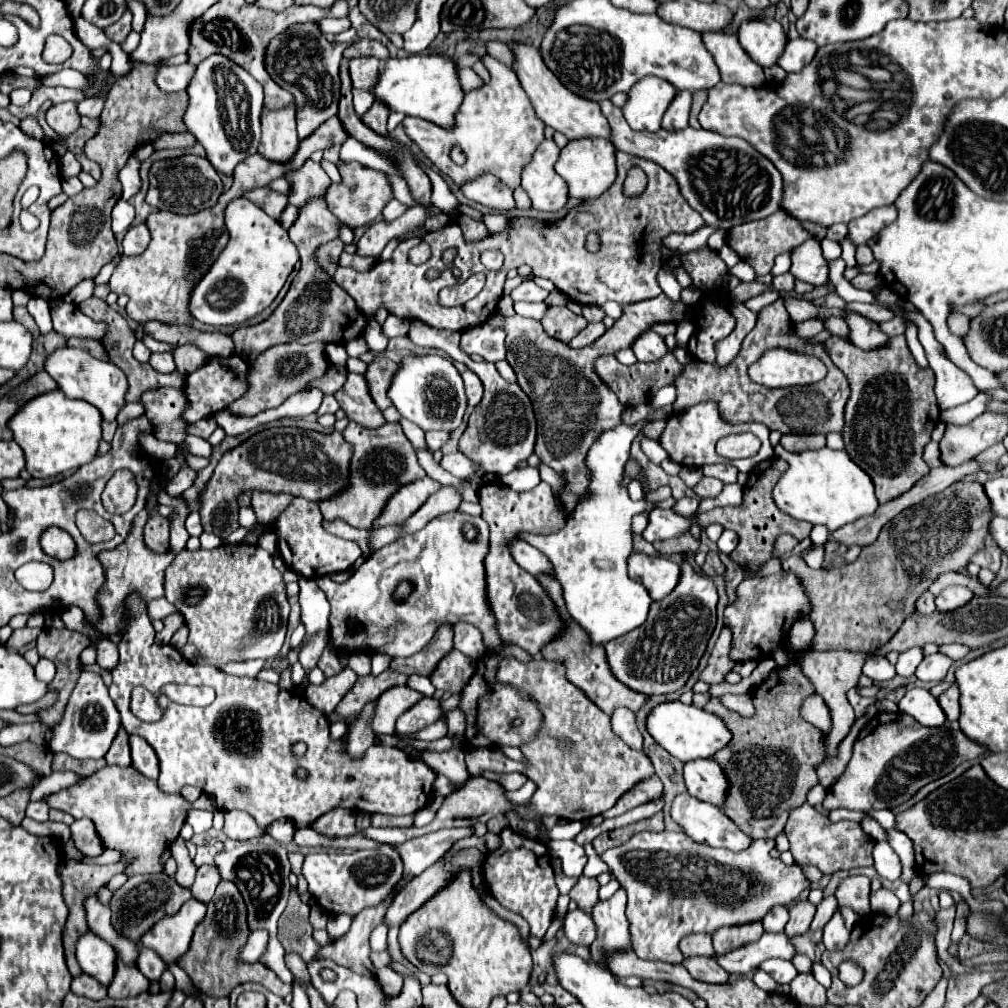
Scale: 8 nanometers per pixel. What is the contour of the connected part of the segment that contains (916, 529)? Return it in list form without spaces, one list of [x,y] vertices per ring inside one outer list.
[[[959,481],[897,515],[883,527],[879,539],[861,551],[855,563],[811,571],[797,555],[783,559],[783,569],[795,571],[811,595],[811,621],[817,621],[811,647],[815,651],[877,651],[877,645],[885,645],[899,631],[903,621],[915,611],[921,593],[939,575],[967,567],[971,557],[983,551],[993,517],[983,485]]]

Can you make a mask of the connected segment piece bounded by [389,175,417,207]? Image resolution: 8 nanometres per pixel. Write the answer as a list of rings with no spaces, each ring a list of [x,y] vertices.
[[[389,175],[389,181],[391,181],[391,185],[393,185],[393,193],[395,193],[395,199],[399,199],[403,205],[407,205],[407,207],[415,207],[417,205],[417,201],[411,197],[411,193],[409,193],[409,185],[407,185],[407,181],[405,179],[399,179],[399,177],[395,177],[395,175]]]

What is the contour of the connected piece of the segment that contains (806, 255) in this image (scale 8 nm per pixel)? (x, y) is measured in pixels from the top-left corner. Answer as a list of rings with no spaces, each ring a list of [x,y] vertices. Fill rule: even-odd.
[[[807,239],[799,247],[791,249],[791,269],[797,279],[811,283],[813,287],[829,285],[829,263],[821,253],[817,239]]]

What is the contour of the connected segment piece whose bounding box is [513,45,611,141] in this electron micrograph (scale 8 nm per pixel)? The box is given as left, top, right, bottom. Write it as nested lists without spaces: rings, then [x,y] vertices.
[[[515,45],[513,47],[515,53],[515,73],[519,77],[519,83],[523,85],[527,97],[531,99],[535,113],[539,115],[539,119],[545,121],[545,125],[553,127],[555,131],[561,131],[569,141],[573,139],[585,139],[585,137],[601,137],[611,141],[611,127],[605,119],[605,115],[599,109],[599,103],[583,99],[575,93],[571,93],[567,87],[563,87],[563,83],[559,83],[559,79],[555,79],[555,75],[549,71],[549,67],[543,63],[541,53],[529,45]]]

